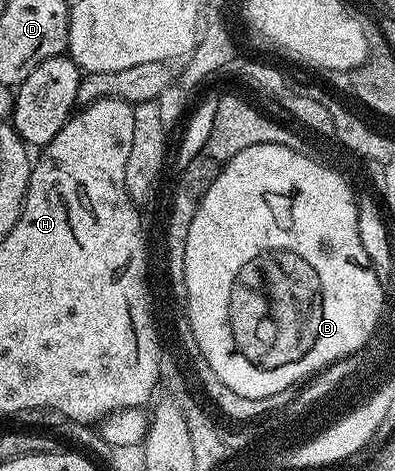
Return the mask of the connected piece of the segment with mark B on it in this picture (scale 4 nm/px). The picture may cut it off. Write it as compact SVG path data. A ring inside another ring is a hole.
M258 145L241 151L241 155L233 155L233 159L213 179L209 191L201 199L197 207L197 215L193 215L193 223L189 223L189 235L185 239L185 259L183 260L184 291L186 293L186 318L195 336L197 347L206 361L206 368L215 372L215 377L222 388L235 391L238 396L245 396L250 403L265 399L267 394L277 393L300 384L298 373L308 373L312 367L325 359L338 357L341 351L353 348L353 343L361 339L361 335L369 331L374 324L374 308L377 305L377 287L373 282L372 265L365 249L361 245L358 234L357 193L347 186L338 168L319 169L319 165L311 165L311 161L303 161L303 157L295 157L289 147L276 145Z

